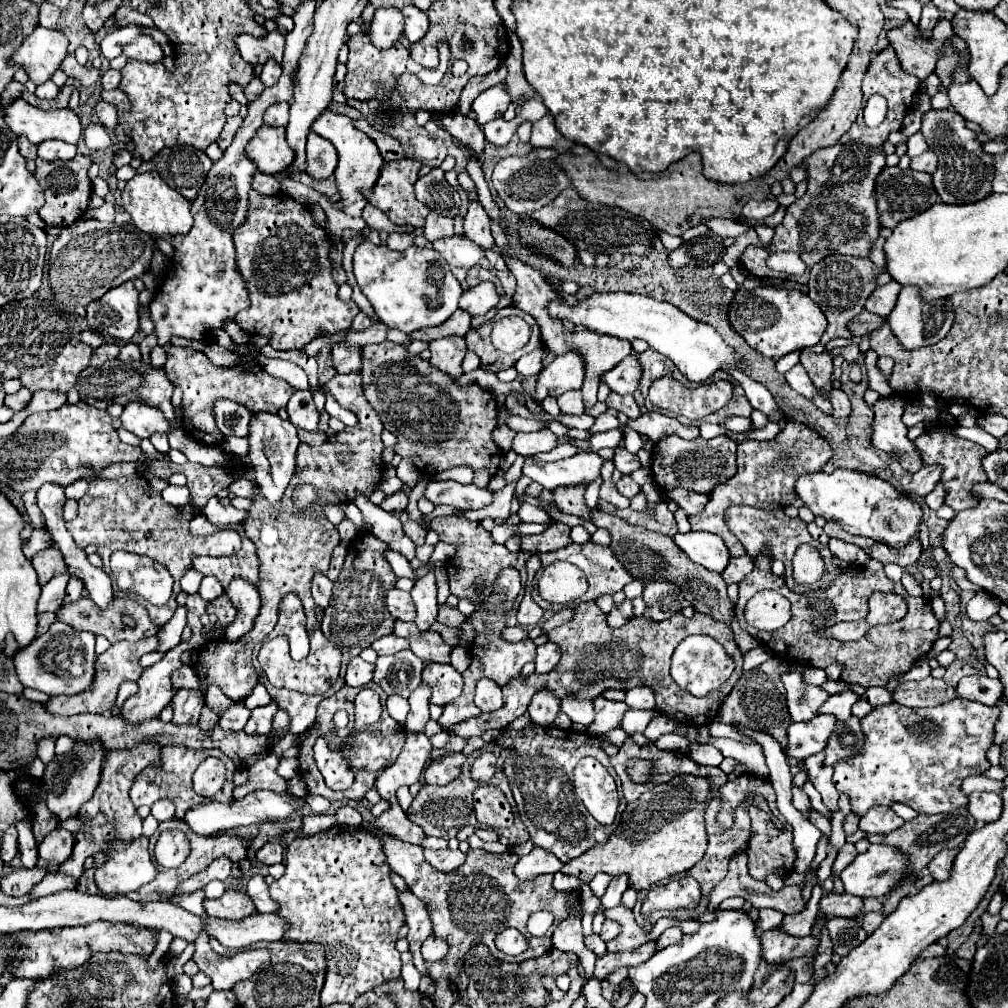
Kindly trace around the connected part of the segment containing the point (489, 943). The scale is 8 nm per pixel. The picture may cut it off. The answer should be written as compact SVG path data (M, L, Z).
M364 821L362 827L380 839L390 869L394 869L406 881L410 891L426 905L432 919L434 935L442 937L448 943L448 953L444 959L426 961L426 969L432 979L446 979L452 983L460 975L460 971L464 971L464 955L476 943L484 943L490 949L490 953L498 959L506 959L506 961L514 959L510 955L504 955L494 945L496 935L506 927L514 927L522 935L528 935L528 943L530 943L528 959L544 955L546 951L552 949L552 933L546 933L542 937L530 935L526 929L530 915L536 911L550 911L554 915L554 925L558 925L562 919L566 919L568 909L580 901L580 893L558 893L552 887L552 875L540 875L538 879L532 881L520 881L512 871L518 861L518 855L512 851L494 854L482 848L471 849L462 867L450 873L442 873L436 871L424 859L420 845L404 843L388 833L382 833L374 829L372 821Z

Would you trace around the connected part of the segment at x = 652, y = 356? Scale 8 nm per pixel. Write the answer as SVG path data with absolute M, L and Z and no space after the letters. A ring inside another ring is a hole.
M646 349L644 353L640 353L638 355L638 361L640 361L640 365L642 365L642 377L640 377L640 391L642 391L642 395L644 395L644 400L646 403L645 407L648 411L656 411L661 413L666 413L664 409L660 409L650 403L648 399L648 387L650 387L650 383L654 381L654 379L660 379L660 377L664 377L664 375L676 375L676 367L674 367L674 363L670 363L670 359L666 359L664 355L660 355L660 353L656 353L656 351L652 351L652 349Z

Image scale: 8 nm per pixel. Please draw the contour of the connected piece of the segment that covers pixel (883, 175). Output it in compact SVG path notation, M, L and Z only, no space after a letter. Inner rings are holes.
M884 167L876 177L876 201L880 213L880 225L894 229L900 221L920 215L922 211L930 209L938 201L938 193L934 191L932 177L928 173L912 171L912 169L898 169L898 167Z

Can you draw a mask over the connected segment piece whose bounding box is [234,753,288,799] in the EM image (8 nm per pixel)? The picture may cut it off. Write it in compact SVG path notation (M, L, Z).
M270 753L266 759L258 761L254 767L248 769L248 781L236 789L236 799L252 793L252 791L258 791L258 789L270 789L274 793L286 793L286 779L278 775L278 763L280 759Z

